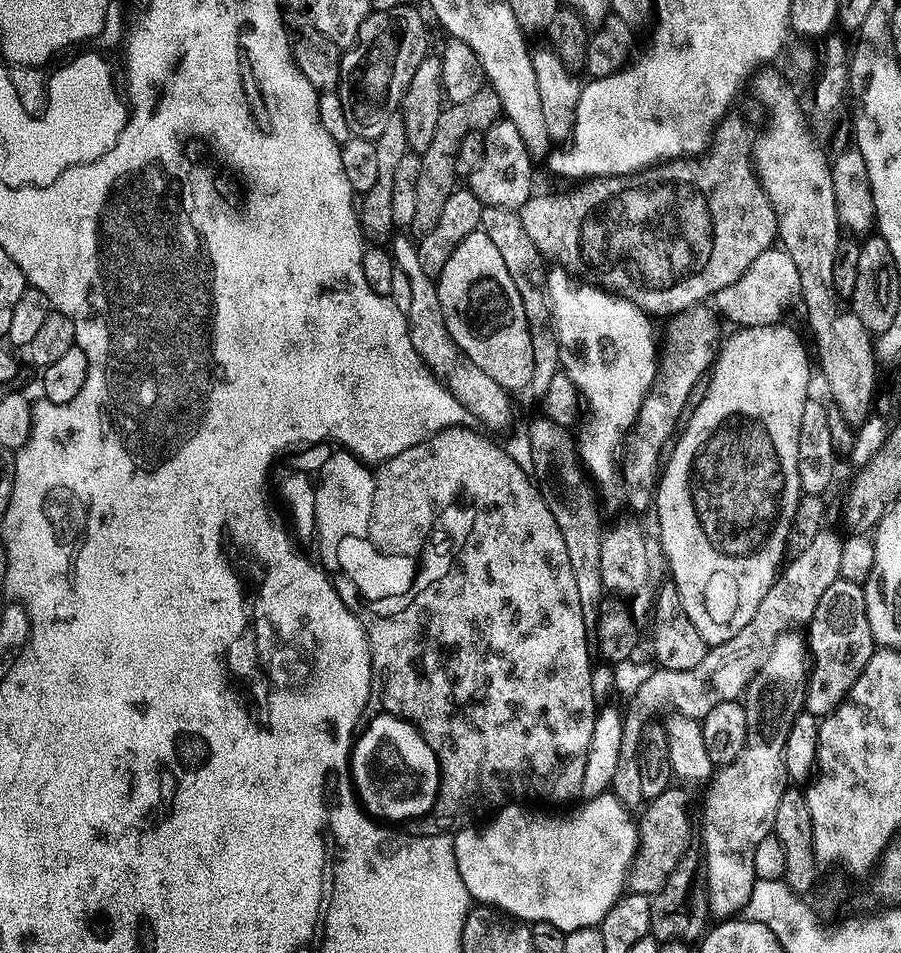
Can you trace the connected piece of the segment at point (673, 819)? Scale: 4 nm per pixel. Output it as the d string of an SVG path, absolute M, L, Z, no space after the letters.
M671 786L656 799L649 801L638 818L638 849L630 869L628 886L631 891L653 896L662 890L670 874L685 859L690 846L690 800L683 787Z

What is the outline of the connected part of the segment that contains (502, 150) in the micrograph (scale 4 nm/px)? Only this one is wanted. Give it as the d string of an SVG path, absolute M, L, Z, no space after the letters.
M501 118L484 133L482 162L478 162L478 170L474 170L474 174L467 177L466 184L485 206L519 210L534 195L532 164L534 158L528 152L526 142L518 132L518 126L514 126L514 122L507 118Z

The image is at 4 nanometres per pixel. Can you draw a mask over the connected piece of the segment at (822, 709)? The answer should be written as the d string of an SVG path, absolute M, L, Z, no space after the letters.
M843 578L830 582L806 626L807 632L806 652L810 657L810 667L804 685L804 708L812 716L823 718L845 699L874 651L863 587Z

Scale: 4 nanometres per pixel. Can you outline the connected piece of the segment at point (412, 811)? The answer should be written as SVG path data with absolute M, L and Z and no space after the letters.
M379 714L380 716L376 717L364 731L361 731L361 734L357 737L357 740L353 743L352 754L350 757L350 774L353 778L353 785L359 798L361 805L368 814L374 818L392 822L388 820L408 820L410 818L419 818L425 817L428 812L431 811L434 801L436 800L437 790L440 787L440 768L439 760L425 739L422 738L421 734L411 723L406 720L401 720L400 717L391 715L391 714Z

